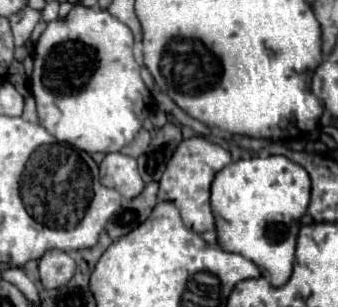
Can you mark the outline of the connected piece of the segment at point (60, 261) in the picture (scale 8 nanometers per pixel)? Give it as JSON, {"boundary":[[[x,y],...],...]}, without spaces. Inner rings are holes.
{"boundary":[[[51,249],[39,259],[39,273],[43,287],[55,289],[65,285],[73,277],[75,261],[65,251]]]}

